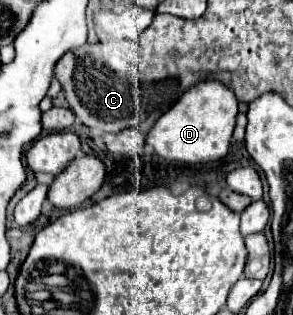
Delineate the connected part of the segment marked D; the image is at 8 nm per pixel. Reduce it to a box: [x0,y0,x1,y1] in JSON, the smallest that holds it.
[147,80,237,164]

